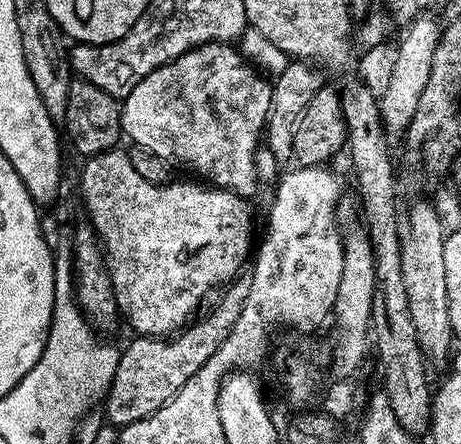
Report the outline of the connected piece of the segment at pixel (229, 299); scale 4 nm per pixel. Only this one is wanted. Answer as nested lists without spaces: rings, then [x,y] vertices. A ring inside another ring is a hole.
[[[238,277],[224,287],[221,299],[206,312],[202,313],[192,324],[186,325],[169,337],[137,336],[126,350],[120,351],[115,368],[115,376],[104,399],[105,414],[108,425],[120,428],[127,424],[135,424],[135,420],[143,420],[151,416],[163,404],[167,404],[223,348],[223,340],[231,336],[231,328],[235,328],[235,320],[239,320],[243,312],[243,300],[247,300],[249,278]]]

